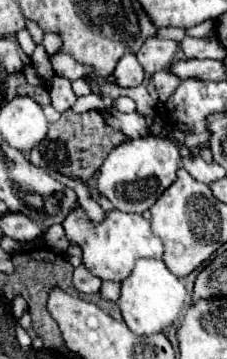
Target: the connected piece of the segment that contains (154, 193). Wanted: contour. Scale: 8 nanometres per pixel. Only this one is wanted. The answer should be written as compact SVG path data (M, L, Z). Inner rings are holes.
M153 135L127 139L107 155L97 175L97 189L115 205L115 209L125 213L143 213L161 197L167 187L175 183L179 169L181 157L175 143L157 139Z

